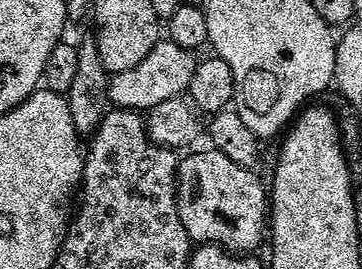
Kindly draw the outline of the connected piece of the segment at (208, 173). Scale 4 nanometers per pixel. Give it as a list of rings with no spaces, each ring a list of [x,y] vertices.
[[[212,149],[194,150],[177,164],[177,208],[179,221],[183,221],[183,229],[187,229],[190,240],[194,244],[215,243],[234,253],[253,253],[260,245],[261,238],[267,235],[267,187],[261,184],[256,170],[235,165],[223,153]]]

